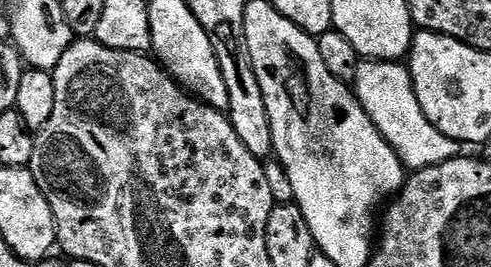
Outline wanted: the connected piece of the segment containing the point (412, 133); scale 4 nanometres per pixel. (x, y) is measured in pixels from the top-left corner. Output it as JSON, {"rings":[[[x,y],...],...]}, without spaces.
{"rings":[[[360,61],[353,89],[381,136],[385,136],[385,140],[397,152],[408,171],[424,170],[460,157],[460,143],[441,133],[428,120],[425,112],[421,112],[421,104],[413,88],[411,71],[402,61]]]}

